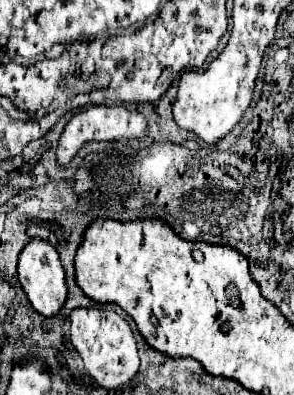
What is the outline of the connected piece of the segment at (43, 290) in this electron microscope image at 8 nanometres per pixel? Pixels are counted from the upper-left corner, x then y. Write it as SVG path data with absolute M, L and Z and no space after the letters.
M34 237L20 251L18 281L20 281L22 289L26 291L32 307L44 317L56 315L60 311L60 307L64 305L64 301L66 301L66 281L64 281L64 269L60 265L60 257L58 257L56 249L44 239Z

